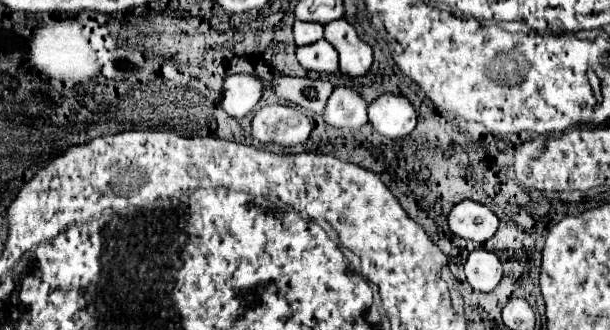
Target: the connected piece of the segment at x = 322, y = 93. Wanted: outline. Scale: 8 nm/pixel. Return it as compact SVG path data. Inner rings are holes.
M277 76L273 80L273 90L277 96L289 100L295 106L303 106L311 112L321 114L325 104L333 92L333 84L329 80L311 80L311 78L291 78L291 76Z

